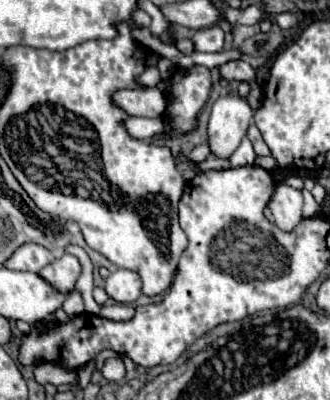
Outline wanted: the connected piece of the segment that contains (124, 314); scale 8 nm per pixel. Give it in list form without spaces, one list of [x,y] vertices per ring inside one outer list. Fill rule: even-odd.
[[[105,304],[101,306],[101,312],[99,316],[101,318],[107,318],[107,320],[131,320],[135,314],[135,308],[133,306],[127,306],[127,304]]]

